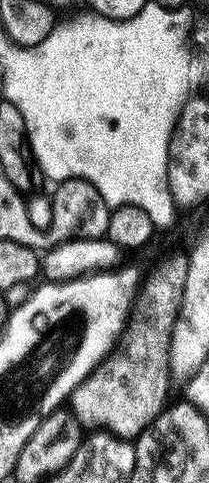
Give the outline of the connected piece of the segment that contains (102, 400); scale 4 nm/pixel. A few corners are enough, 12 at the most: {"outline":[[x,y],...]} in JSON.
{"outline":[[188,253],[143,278],[115,349],[70,398],[135,439],[169,404]]}

